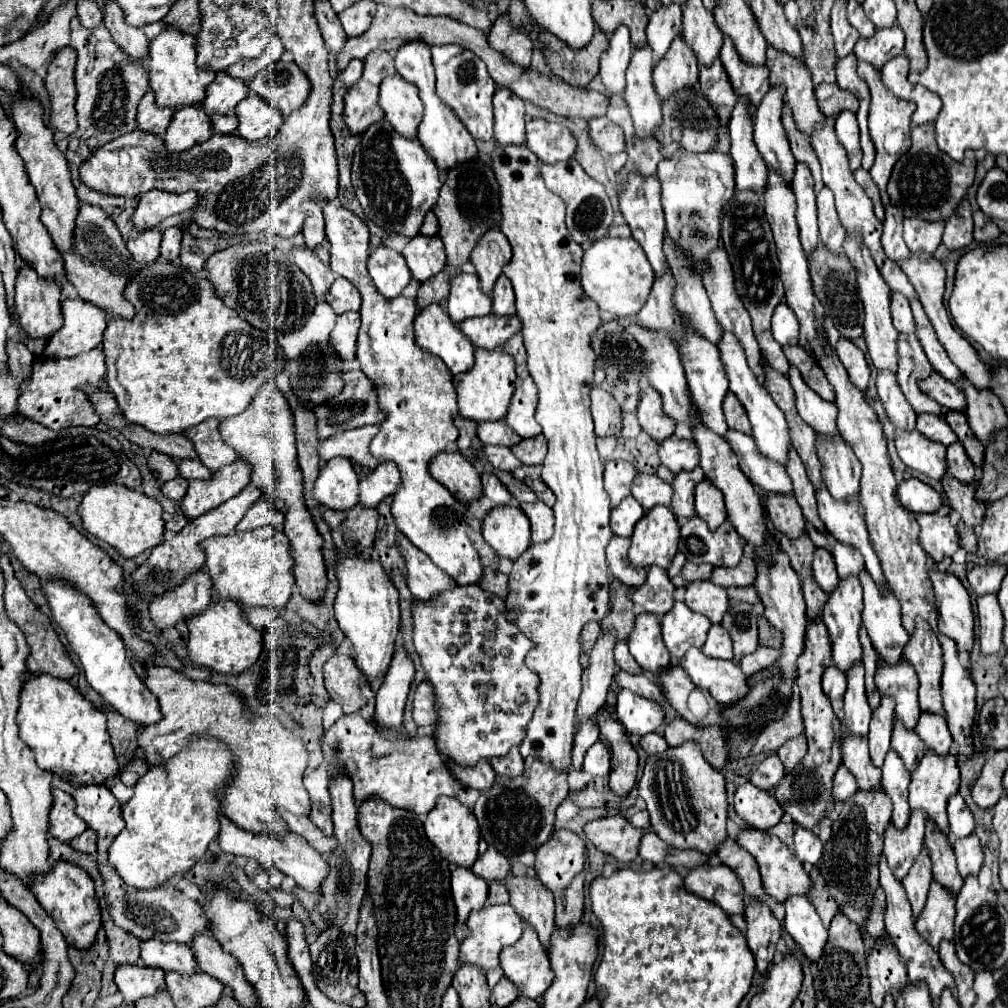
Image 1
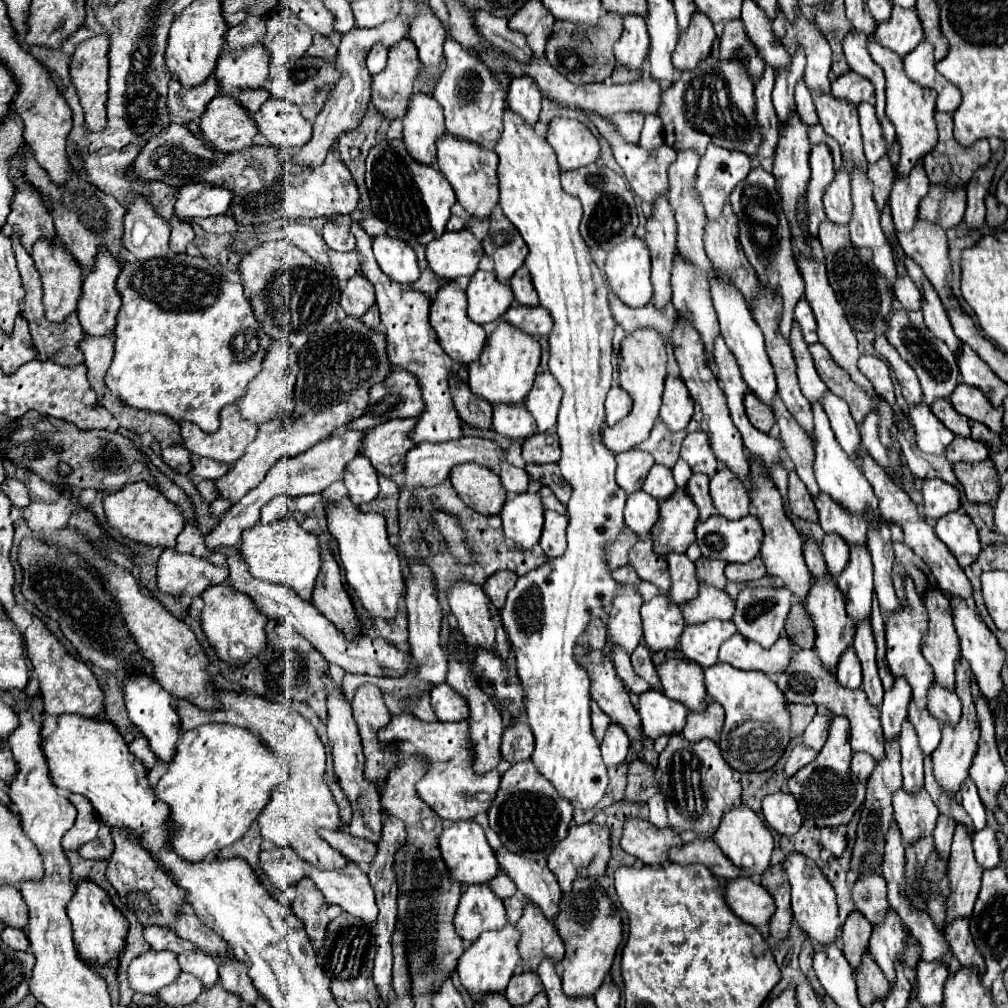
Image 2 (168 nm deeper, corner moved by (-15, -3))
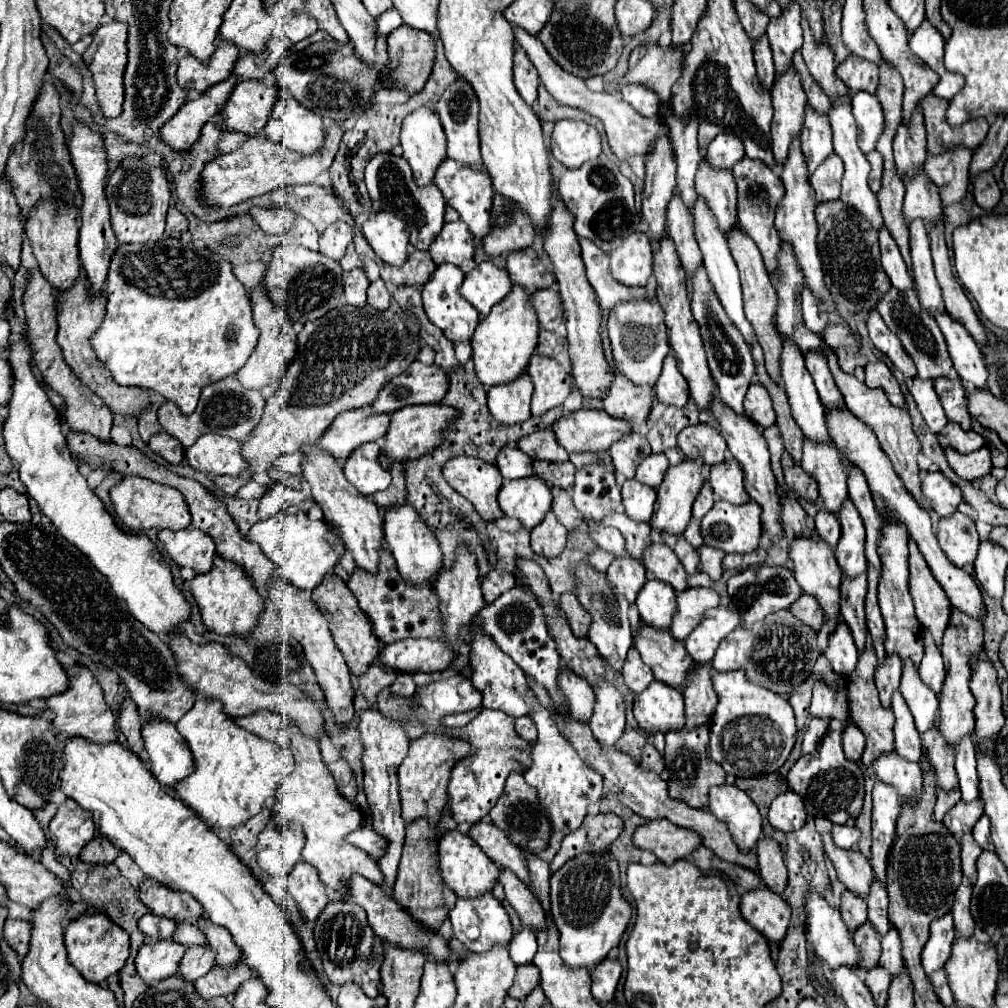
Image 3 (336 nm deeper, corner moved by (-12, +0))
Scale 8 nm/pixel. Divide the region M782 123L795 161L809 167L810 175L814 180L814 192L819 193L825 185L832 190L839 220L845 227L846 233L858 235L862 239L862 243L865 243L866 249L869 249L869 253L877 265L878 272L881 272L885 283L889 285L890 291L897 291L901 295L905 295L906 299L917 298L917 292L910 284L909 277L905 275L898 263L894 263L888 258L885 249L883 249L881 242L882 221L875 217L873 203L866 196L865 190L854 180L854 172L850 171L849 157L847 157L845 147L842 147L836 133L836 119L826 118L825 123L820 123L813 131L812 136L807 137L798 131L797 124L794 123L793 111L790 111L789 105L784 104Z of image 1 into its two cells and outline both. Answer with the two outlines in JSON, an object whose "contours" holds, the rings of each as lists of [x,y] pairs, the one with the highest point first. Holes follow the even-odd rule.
{"contours":[[[[787,104],[783,105],[782,123],[795,161],[804,163],[806,167],[809,167],[810,175],[814,180],[814,192],[819,193],[825,184],[818,156],[811,145],[810,137],[798,131],[797,124],[794,123],[793,111],[790,111]]],[[[826,118],[825,123],[820,123],[813,131],[810,141],[822,168],[823,183],[833,192],[839,220],[845,227],[846,233],[858,235],[862,239],[862,243],[865,243],[866,249],[869,249],[869,253],[871,253],[873,261],[877,265],[878,272],[883,275],[890,291],[897,291],[901,295],[905,295],[906,299],[917,298],[917,292],[910,284],[909,277],[905,275],[898,263],[894,263],[893,260],[888,258],[885,249],[883,249],[881,242],[882,221],[875,217],[873,203],[866,196],[865,190],[854,180],[854,172],[850,171],[849,157],[846,155],[845,147],[842,147],[841,141],[838,139],[835,123],[836,119]]]]}

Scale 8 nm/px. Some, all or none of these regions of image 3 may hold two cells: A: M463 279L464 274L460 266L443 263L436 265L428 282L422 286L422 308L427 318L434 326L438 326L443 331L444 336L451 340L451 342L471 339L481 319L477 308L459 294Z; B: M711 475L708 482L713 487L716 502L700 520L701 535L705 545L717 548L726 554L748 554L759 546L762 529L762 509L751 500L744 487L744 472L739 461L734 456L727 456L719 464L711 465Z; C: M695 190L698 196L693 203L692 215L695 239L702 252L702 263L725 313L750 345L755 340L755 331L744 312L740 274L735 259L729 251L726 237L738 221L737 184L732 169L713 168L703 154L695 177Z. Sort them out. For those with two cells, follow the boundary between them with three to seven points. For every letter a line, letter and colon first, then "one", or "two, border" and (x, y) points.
A: one
B: two, border (717, 498), (726, 499), (731, 503), (737, 504), (751, 500)
C: two, border (698, 196), (705, 201), (712, 211), (718, 227), (725, 235)

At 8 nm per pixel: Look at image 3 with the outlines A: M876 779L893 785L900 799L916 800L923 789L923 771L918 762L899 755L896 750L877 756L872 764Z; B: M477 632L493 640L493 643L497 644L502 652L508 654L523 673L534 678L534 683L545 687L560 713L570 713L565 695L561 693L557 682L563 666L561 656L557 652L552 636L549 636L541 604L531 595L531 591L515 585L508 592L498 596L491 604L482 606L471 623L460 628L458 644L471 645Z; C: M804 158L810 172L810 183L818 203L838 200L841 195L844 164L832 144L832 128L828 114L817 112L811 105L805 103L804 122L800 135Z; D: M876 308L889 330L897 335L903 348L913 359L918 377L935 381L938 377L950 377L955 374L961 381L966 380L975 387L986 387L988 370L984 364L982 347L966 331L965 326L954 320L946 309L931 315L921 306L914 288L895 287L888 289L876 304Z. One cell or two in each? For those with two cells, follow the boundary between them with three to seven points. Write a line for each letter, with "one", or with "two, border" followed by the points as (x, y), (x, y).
A: one
B: one
C: two, border (833, 153), (821, 162), (810, 173)
D: two, border (934, 315), (934, 320), (947, 345), (954, 373)

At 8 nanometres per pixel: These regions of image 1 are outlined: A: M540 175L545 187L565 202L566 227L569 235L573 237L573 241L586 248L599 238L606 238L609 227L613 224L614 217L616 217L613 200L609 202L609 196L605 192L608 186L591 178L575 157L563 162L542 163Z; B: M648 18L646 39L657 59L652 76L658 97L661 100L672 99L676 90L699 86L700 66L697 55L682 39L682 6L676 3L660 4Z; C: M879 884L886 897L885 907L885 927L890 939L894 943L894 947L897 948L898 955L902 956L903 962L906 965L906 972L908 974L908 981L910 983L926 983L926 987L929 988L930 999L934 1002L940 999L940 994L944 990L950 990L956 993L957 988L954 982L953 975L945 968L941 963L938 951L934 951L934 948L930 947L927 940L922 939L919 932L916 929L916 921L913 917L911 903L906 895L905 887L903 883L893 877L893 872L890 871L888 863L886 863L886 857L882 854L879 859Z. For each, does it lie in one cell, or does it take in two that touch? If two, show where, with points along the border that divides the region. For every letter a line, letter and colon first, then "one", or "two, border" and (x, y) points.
A: one
B: two, border (681, 35), (678, 35), (672, 41), (667, 51), (657, 60)
C: one

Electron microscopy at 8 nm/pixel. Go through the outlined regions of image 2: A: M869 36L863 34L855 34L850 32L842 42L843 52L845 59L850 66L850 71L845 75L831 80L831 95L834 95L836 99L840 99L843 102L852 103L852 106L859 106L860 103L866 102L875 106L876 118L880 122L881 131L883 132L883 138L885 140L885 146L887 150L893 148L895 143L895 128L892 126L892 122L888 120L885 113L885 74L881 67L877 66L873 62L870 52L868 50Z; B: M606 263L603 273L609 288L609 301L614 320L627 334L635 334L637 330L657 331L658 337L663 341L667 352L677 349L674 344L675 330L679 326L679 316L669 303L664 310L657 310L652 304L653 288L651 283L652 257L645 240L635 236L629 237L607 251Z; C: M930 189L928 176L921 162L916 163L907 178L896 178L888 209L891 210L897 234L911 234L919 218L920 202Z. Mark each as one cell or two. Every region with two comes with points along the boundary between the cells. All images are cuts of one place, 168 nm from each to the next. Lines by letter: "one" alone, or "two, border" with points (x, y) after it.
A: two, border (850, 70), (863, 76), (873, 86), (875, 105)
B: two, border (610, 293), (613, 293), (622, 302), (633, 308), (644, 306), (651, 302)
C: one

